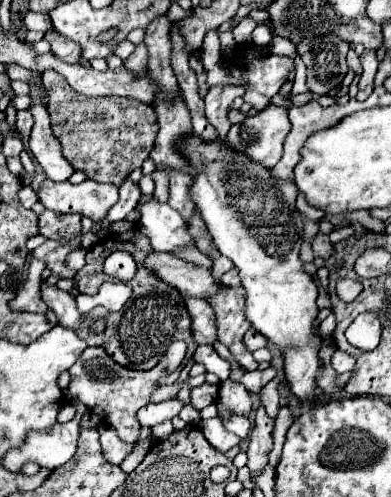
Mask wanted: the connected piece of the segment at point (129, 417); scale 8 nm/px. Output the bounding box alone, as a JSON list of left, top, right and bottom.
[68,341,187,443]

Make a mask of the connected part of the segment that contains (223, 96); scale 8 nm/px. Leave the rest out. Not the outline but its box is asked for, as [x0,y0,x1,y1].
[206,85,244,137]

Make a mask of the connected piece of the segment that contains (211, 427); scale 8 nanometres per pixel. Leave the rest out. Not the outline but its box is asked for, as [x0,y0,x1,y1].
[200,417,240,453]

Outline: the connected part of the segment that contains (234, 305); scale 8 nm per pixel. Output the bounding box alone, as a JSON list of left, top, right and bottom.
[206,283,256,371]

